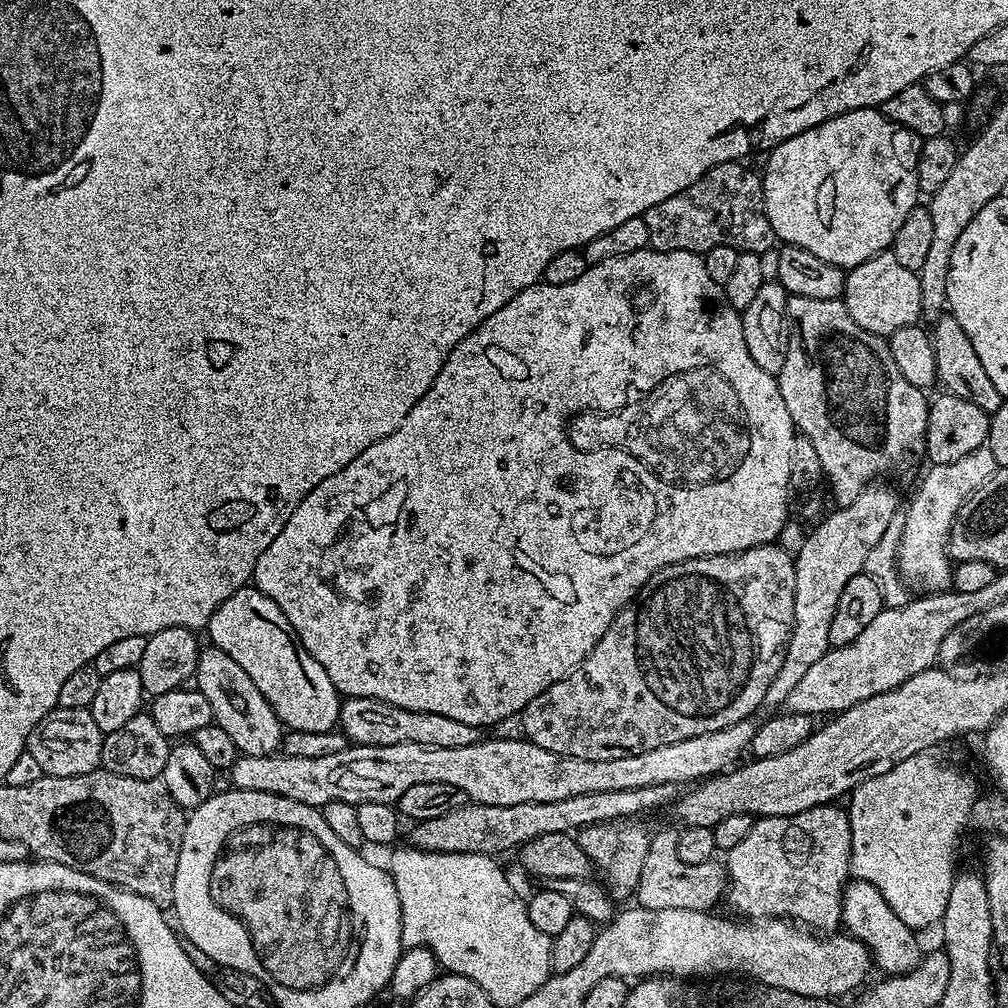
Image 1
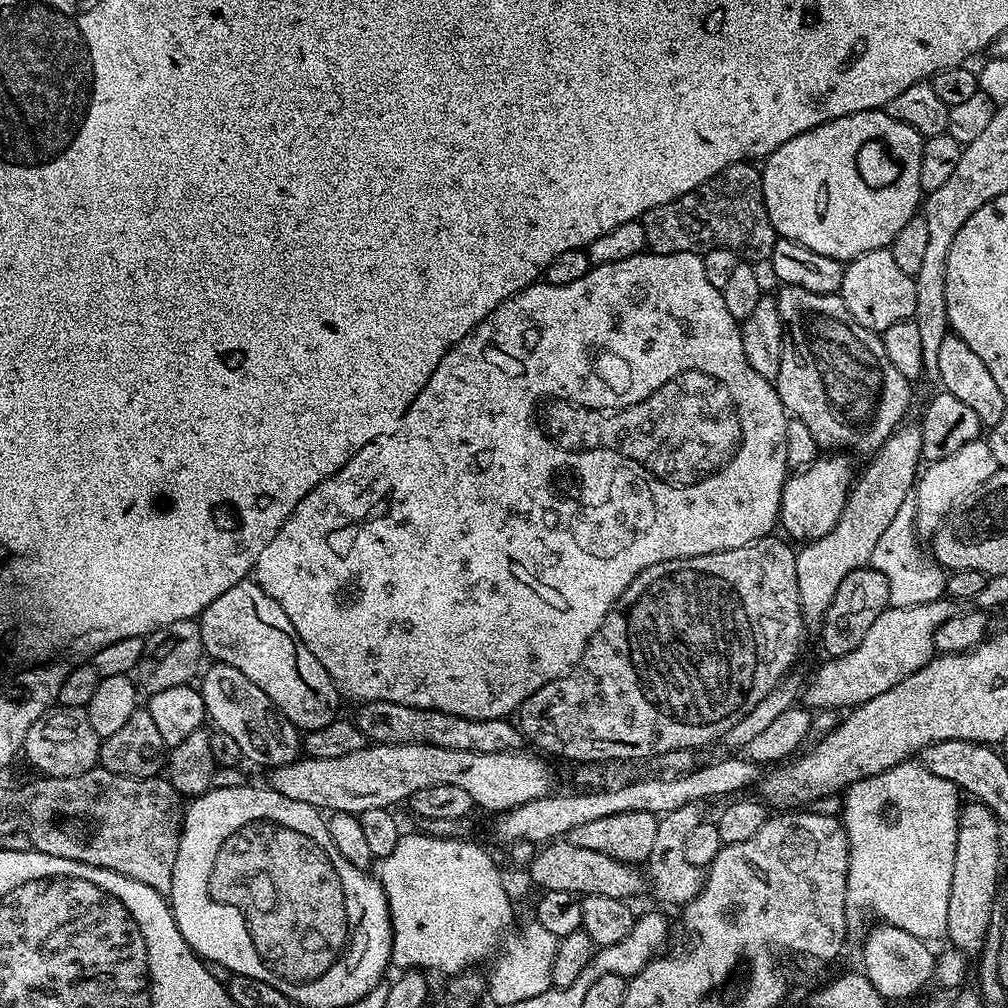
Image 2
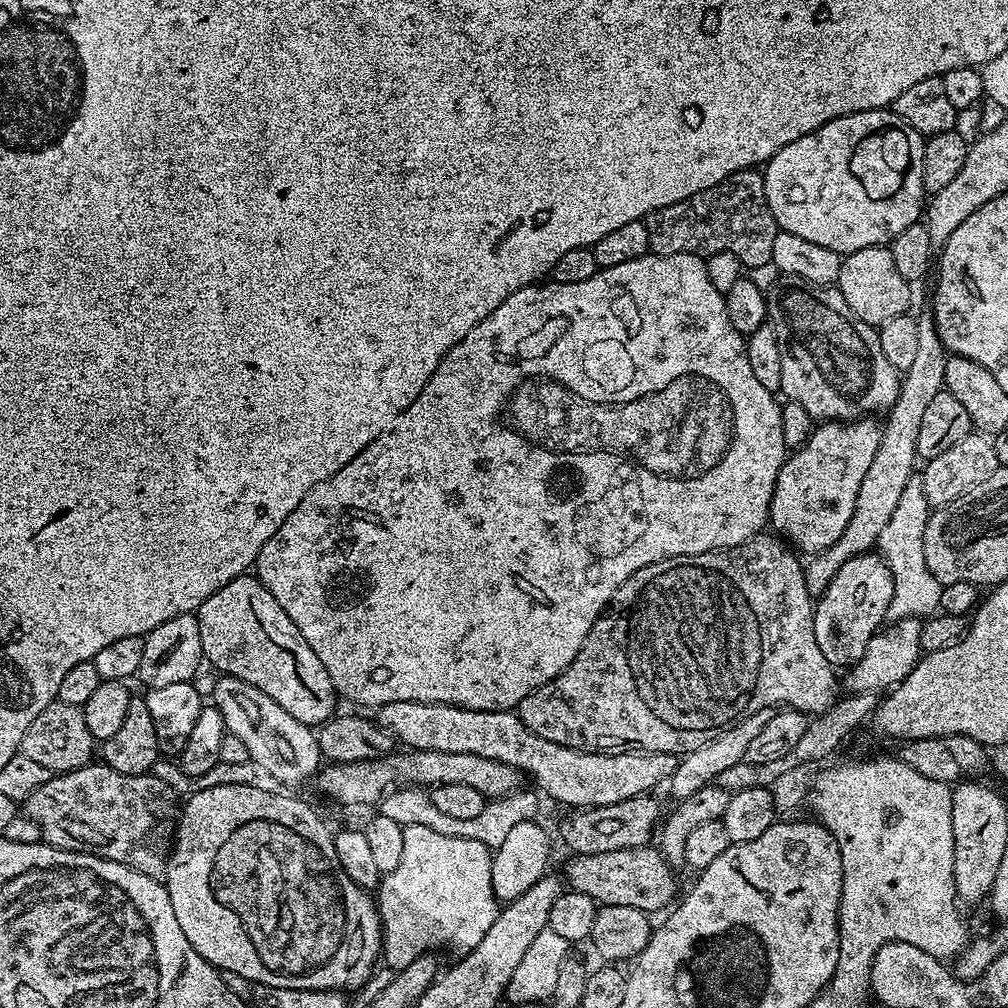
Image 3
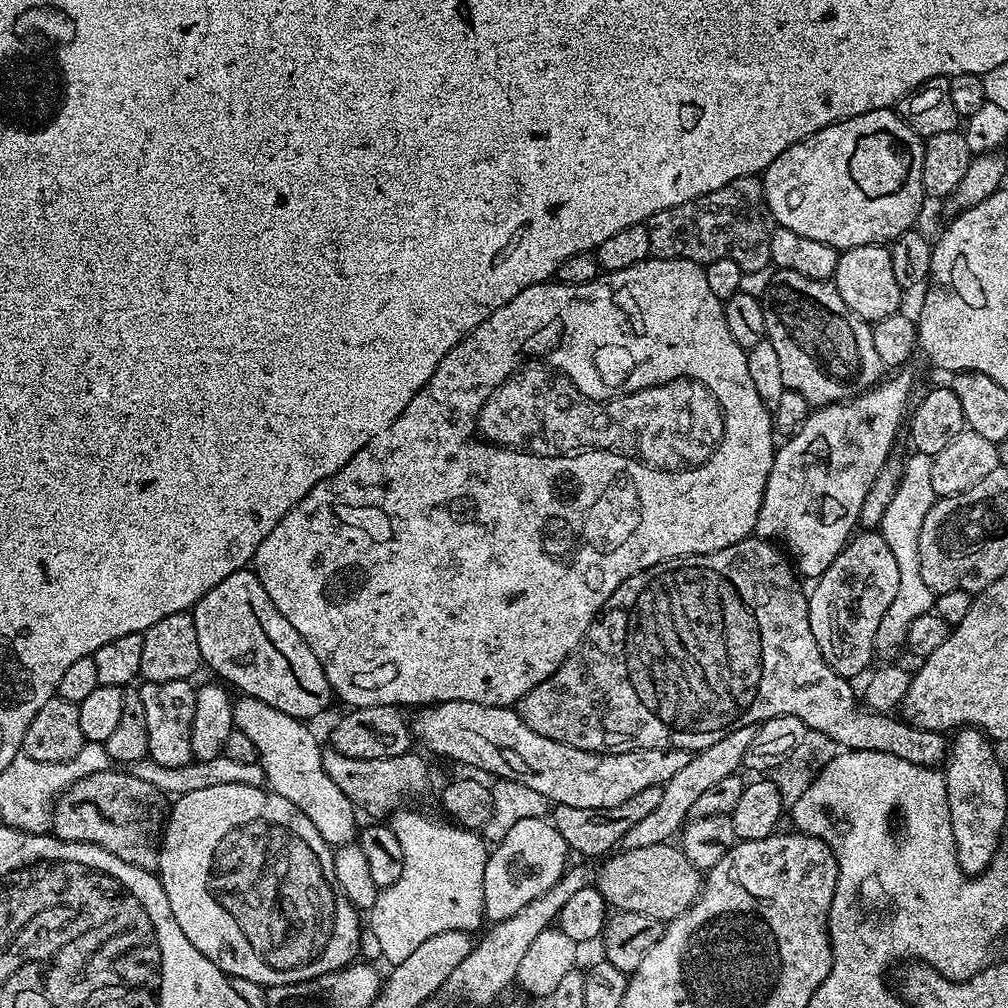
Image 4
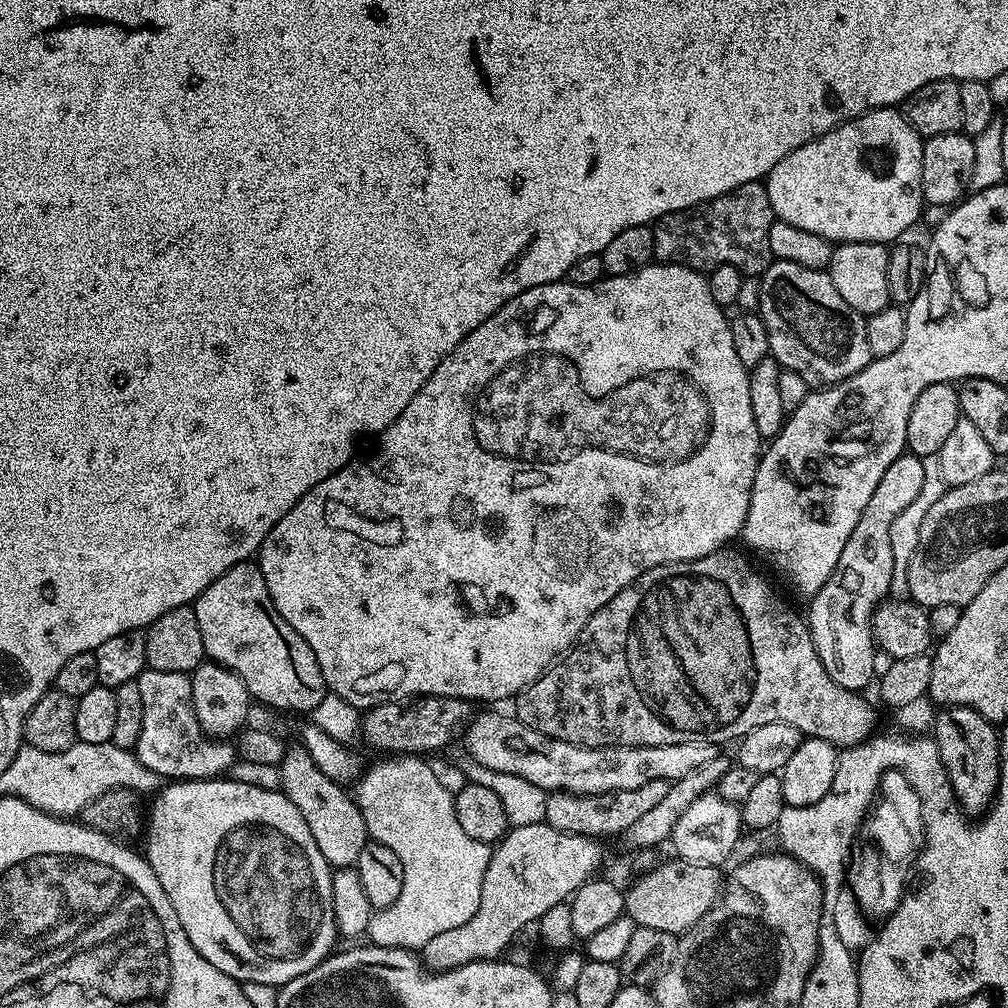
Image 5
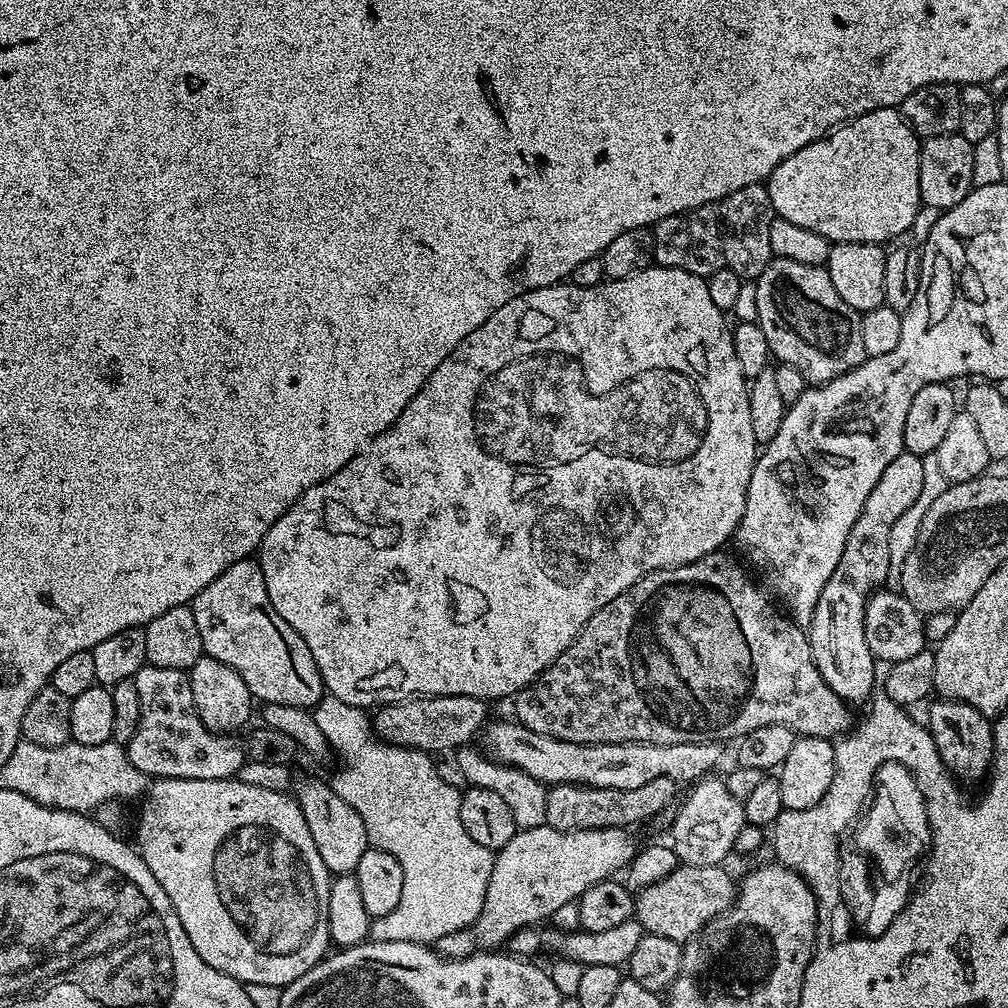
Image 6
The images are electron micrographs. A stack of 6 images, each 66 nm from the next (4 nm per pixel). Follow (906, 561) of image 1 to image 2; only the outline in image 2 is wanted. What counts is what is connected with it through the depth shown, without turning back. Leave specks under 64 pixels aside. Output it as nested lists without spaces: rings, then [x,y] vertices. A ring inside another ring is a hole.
[[[981,438],[974,442],[966,442],[966,446],[954,450],[954,454],[949,454],[948,457],[941,460],[931,461],[927,467],[919,473],[918,483],[914,488],[916,531],[924,538],[932,537],[948,511],[960,503],[965,496],[978,490],[982,482],[989,480],[995,474],[998,465],[994,454],[990,451],[987,439]]]

